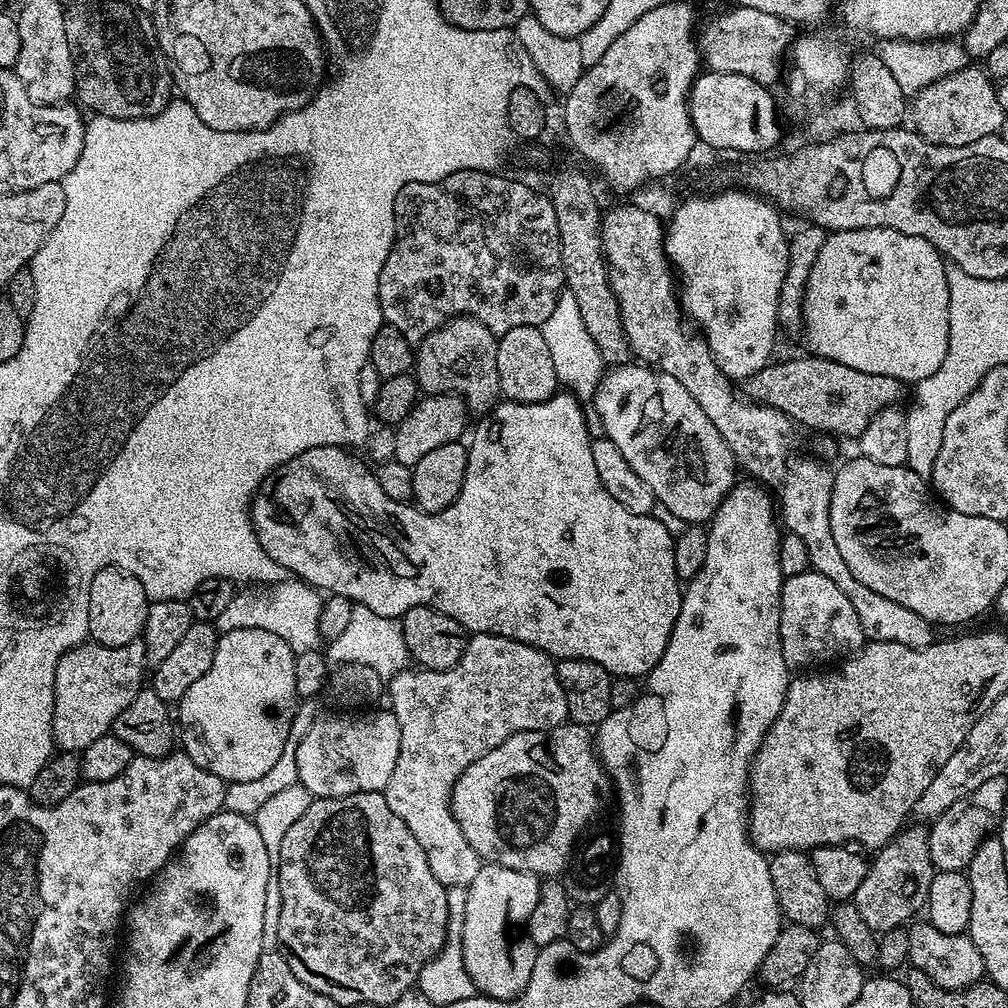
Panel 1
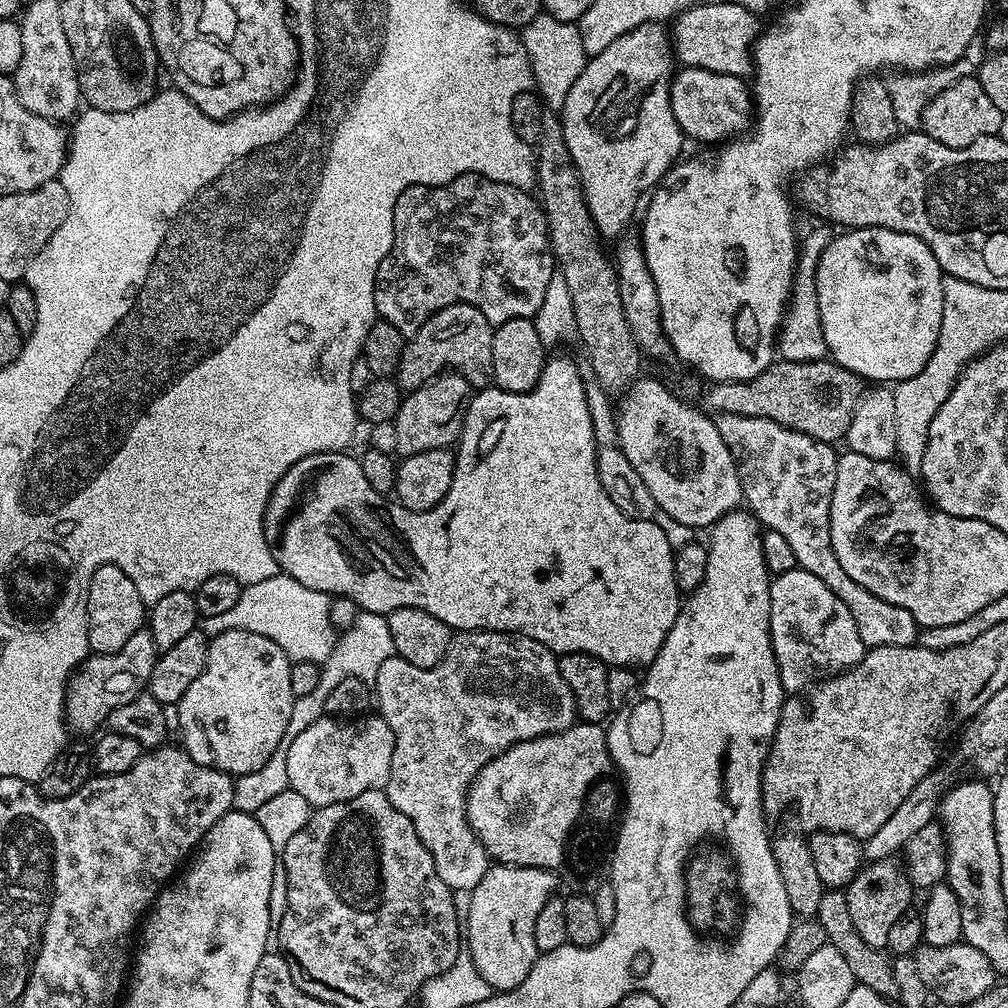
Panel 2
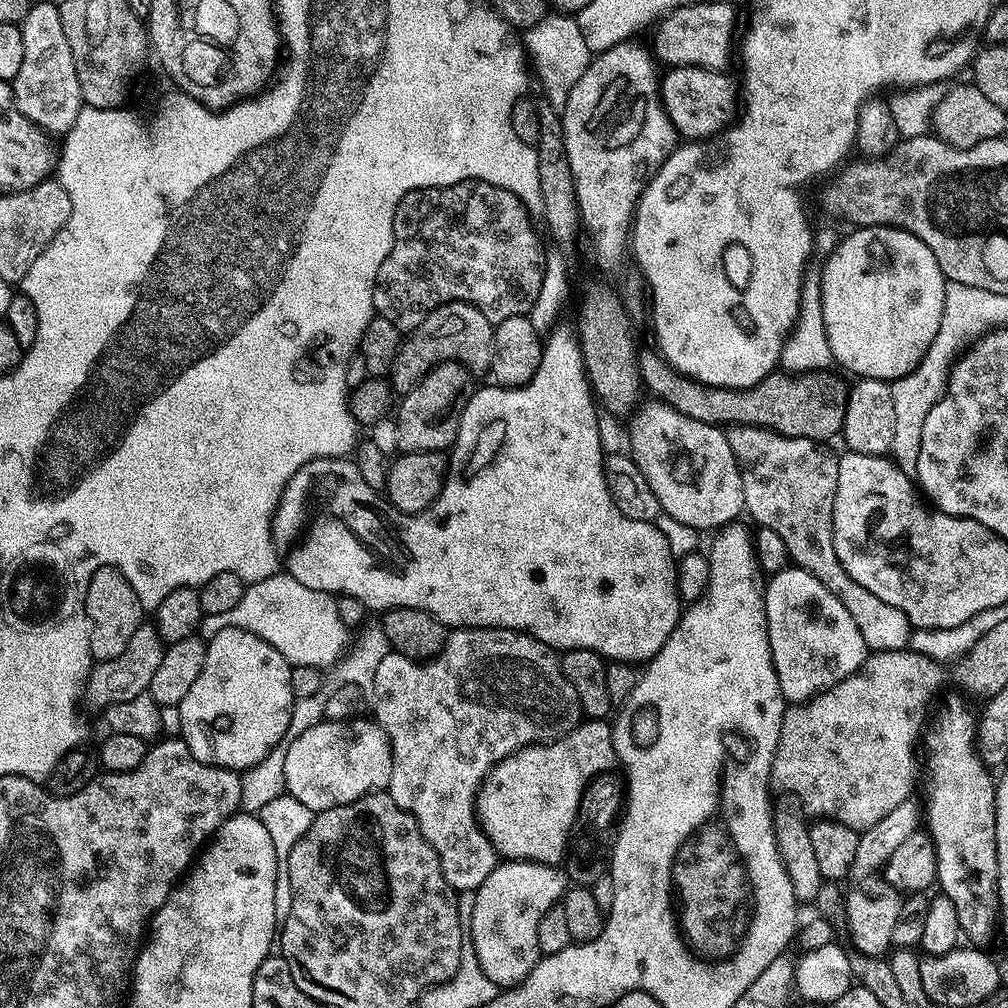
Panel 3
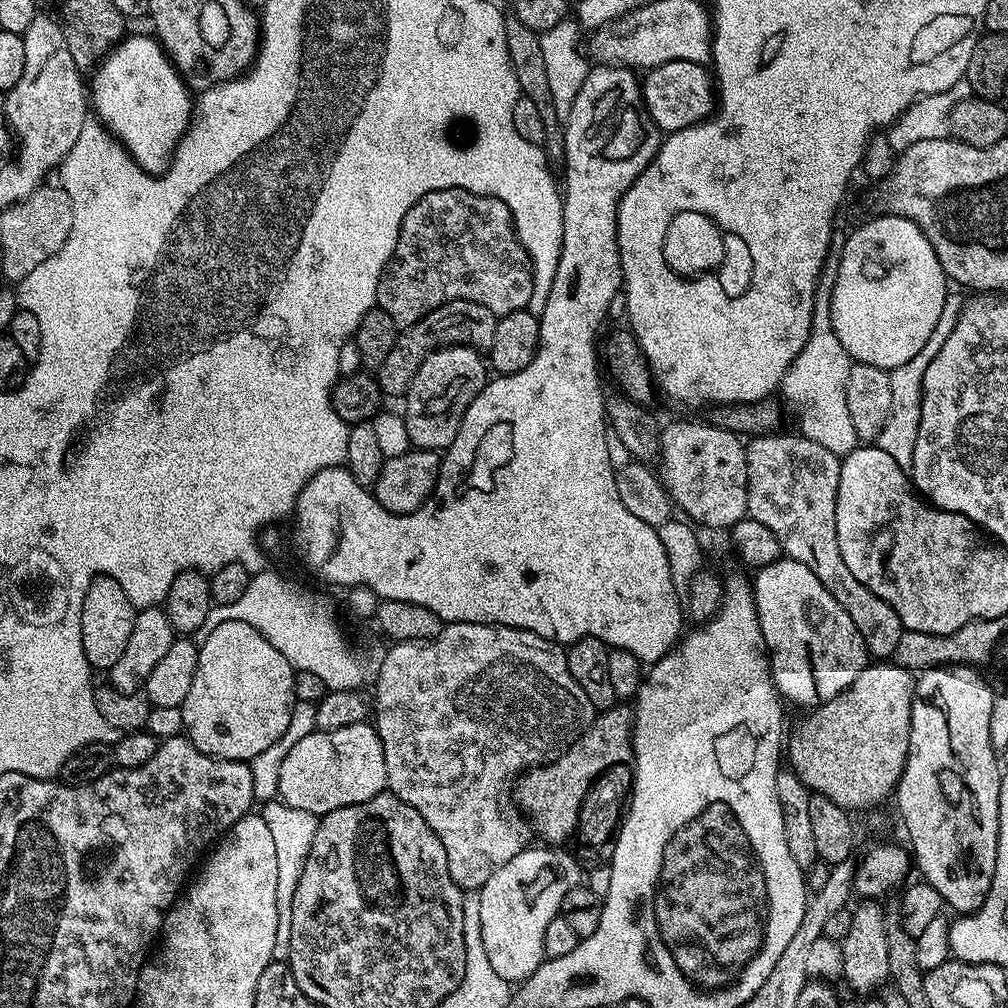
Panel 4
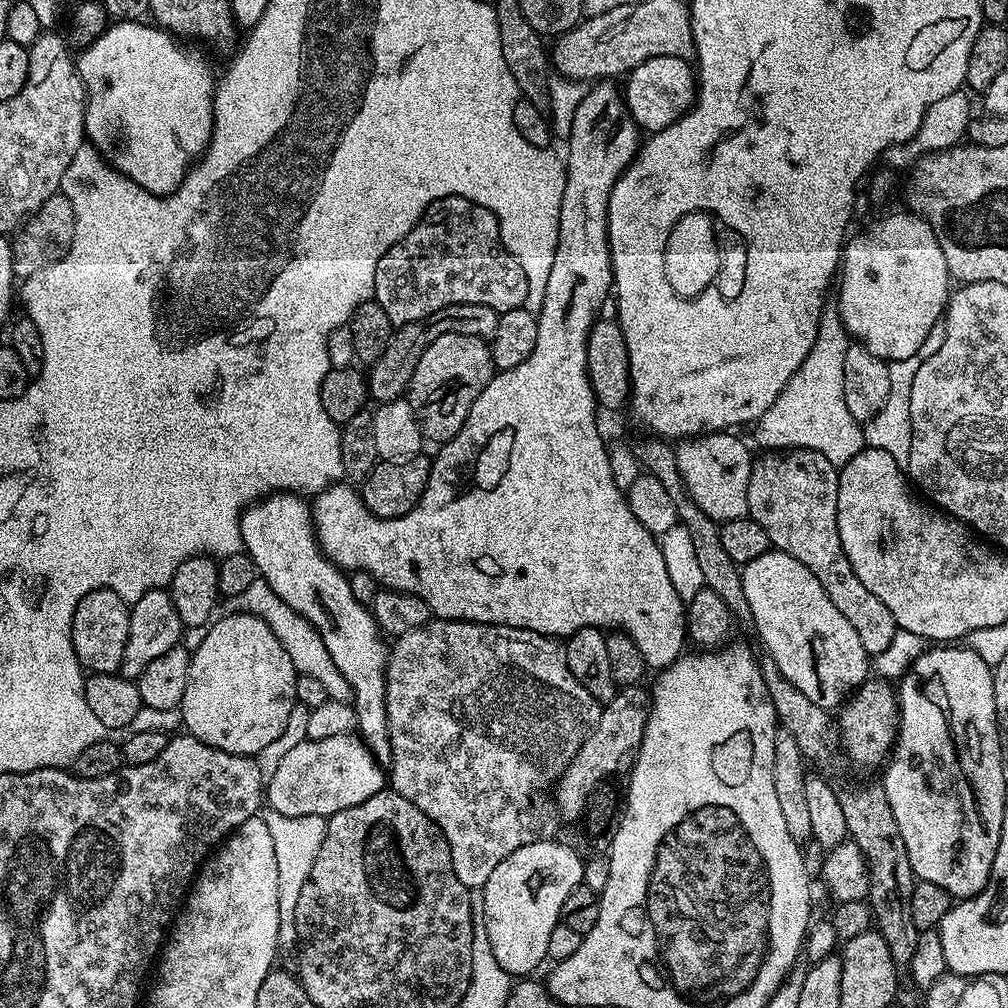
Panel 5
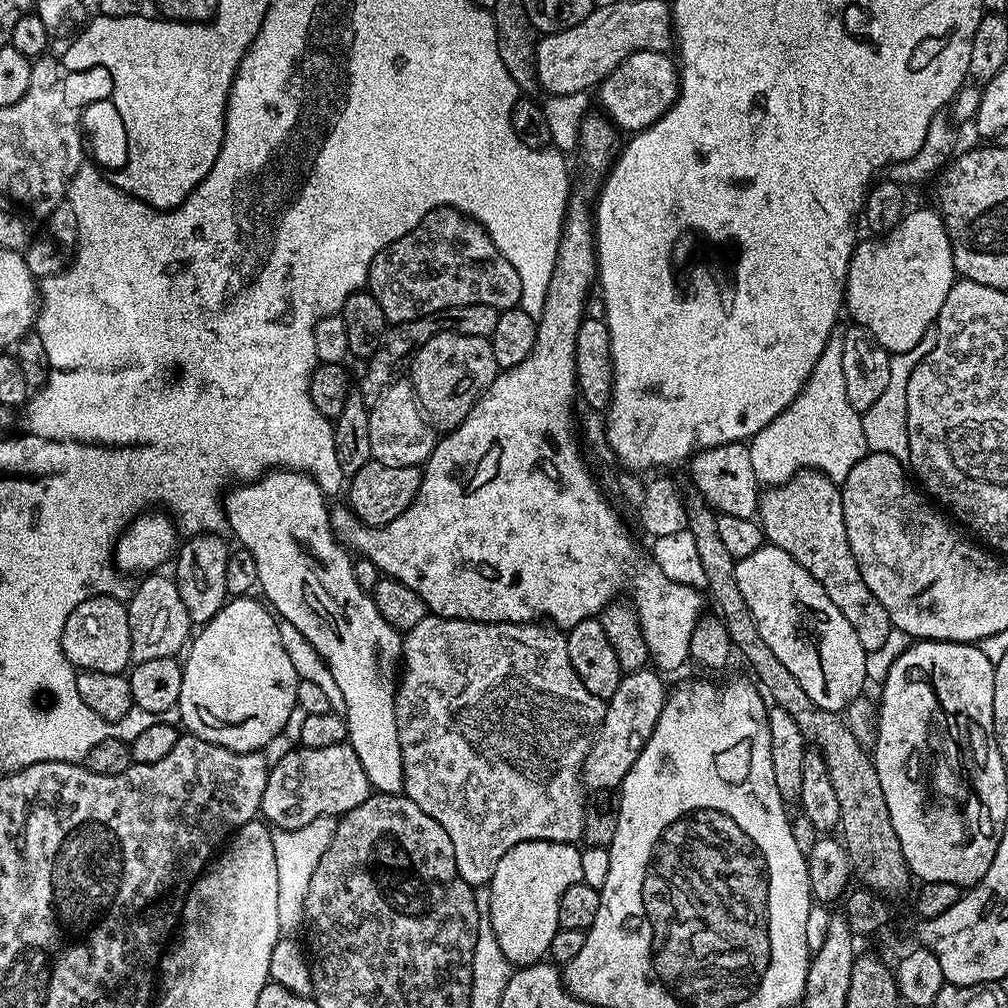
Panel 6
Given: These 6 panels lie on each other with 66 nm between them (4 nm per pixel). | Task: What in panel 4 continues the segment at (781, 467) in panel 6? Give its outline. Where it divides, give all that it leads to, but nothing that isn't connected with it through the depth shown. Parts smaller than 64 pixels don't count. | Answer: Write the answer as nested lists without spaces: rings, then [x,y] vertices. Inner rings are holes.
[[[821,278],[816,283],[810,338],[806,338],[806,346],[780,379],[778,392],[779,395],[784,395],[783,403],[786,408],[788,403],[789,410],[800,416],[799,435],[818,442],[818,446],[826,446],[826,450],[841,458],[858,447],[854,421],[850,419],[844,393],[844,385],[848,383],[853,363],[842,342],[838,342],[838,334],[834,334],[831,283]]]

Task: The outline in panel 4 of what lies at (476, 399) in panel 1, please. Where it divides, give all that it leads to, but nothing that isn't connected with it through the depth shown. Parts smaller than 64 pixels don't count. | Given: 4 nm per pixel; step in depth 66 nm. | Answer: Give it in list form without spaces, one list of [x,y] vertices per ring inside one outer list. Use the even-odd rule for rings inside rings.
[[[455,300],[449,304],[443,304],[441,308],[435,308],[432,313],[419,320],[417,324],[411,324],[397,335],[386,362],[378,370],[380,391],[385,397],[403,397],[408,391],[414,374],[418,374],[418,366],[437,348],[445,348],[451,344],[466,344],[469,348],[477,350],[491,349],[494,342],[494,330],[496,329],[497,316],[486,306],[469,300]]]

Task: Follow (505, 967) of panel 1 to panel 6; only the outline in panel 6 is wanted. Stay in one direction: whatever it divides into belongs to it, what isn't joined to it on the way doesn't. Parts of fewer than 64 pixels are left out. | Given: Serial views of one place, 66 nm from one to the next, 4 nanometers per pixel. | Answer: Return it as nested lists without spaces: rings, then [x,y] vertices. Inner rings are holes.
[[[524,840],[518,846],[502,854],[502,862],[494,866],[492,879],[486,887],[490,894],[490,922],[494,926],[494,938],[502,946],[502,954],[514,966],[541,963],[548,956],[550,942],[560,929],[558,922],[558,898],[570,890],[570,886],[582,881],[582,858],[576,844],[559,844],[553,840]]]

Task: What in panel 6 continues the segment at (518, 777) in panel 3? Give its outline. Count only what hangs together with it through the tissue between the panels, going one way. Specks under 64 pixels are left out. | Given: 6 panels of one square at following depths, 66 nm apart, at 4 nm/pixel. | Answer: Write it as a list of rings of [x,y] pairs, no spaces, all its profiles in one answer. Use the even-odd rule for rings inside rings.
[[[651,667],[621,675],[618,690],[614,690],[614,694],[606,701],[604,720],[600,723],[600,729],[597,730],[596,737],[593,738],[590,750],[586,754],[582,777],[585,789],[600,790],[607,786],[616,790],[626,778],[626,774],[630,774],[630,766],[634,766],[638,754],[644,749],[645,740],[650,738],[650,734],[654,734],[654,726],[658,726],[658,714],[662,714],[662,706],[669,698],[670,692],[667,687],[664,689],[663,679],[665,680],[665,677]]]

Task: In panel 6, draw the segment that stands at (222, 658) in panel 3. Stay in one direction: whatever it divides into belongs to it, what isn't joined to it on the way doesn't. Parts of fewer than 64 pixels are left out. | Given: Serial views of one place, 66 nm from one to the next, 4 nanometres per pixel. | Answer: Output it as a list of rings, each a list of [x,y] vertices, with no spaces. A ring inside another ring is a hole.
[[[251,595],[237,596],[224,603],[222,610],[218,610],[218,614],[214,614],[214,618],[210,618],[210,622],[203,624],[191,637],[182,660],[184,673],[178,705],[179,723],[191,735],[214,742],[231,752],[264,749],[286,726],[290,712],[296,707],[296,687],[301,682],[294,670],[294,662],[290,662],[290,654],[286,654],[282,646],[277,617],[267,603],[252,599]]]

